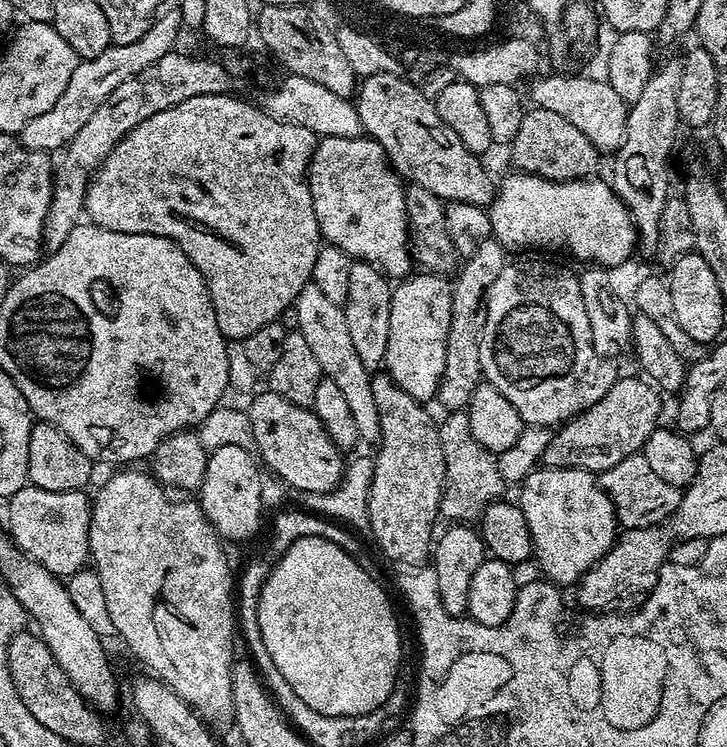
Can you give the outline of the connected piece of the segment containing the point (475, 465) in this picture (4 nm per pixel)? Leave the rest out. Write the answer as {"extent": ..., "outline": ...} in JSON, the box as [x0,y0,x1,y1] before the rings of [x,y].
{"extent":[439,411,506,522],"outline":[[[467,411],[447,413],[439,421],[442,458],[446,458],[444,492],[440,496],[440,516],[448,522],[476,522],[488,505],[499,501],[506,491],[498,462],[493,453],[486,451],[470,434],[470,418]]]}

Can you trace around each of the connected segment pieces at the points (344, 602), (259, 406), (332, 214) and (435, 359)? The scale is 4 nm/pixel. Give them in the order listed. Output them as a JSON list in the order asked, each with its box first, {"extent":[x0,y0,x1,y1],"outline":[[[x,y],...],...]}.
[{"extent":[256,536,396,716],"outline":[[[303,536],[300,541],[292,544],[290,550],[286,550],[283,560],[276,563],[276,567],[266,578],[258,594],[256,609],[262,642],[270,654],[270,659],[274,661],[274,666],[278,666],[278,674],[282,674],[286,682],[290,682],[294,694],[298,694],[298,698],[302,698],[302,702],[306,702],[310,710],[318,710],[318,714],[327,716],[357,716],[379,708],[390,699],[388,688],[396,684],[396,612],[388,608],[387,594],[380,592],[379,586],[372,584],[370,577],[364,576],[357,561],[351,559],[347,552],[341,552],[337,544],[327,543],[321,536]]]},{"extent":[246,390,346,494],"outline":[[[271,390],[255,396],[251,397],[252,405],[247,405],[246,411],[252,427],[252,443],[263,467],[268,467],[278,479],[285,480],[301,494],[333,492],[344,476],[346,460],[340,457],[343,456],[341,449],[336,447],[330,434],[326,434],[316,413],[311,408],[286,402],[286,398]]]},{"extent":[307,136,414,278],"outline":[[[364,136],[358,138],[323,137],[312,152],[312,160],[308,163],[307,178],[320,234],[327,243],[338,246],[338,250],[351,256],[353,261],[364,260],[368,264],[373,264],[389,278],[404,278],[413,271],[414,261],[408,247],[405,185],[401,177],[390,167],[388,157],[384,155],[378,141]]]},{"extent":[383,274,452,402],"outline":[[[431,274],[409,275],[392,289],[390,338],[386,341],[383,371],[402,390],[421,402],[436,395],[446,366],[446,338],[450,334],[452,286],[445,277]]]}]

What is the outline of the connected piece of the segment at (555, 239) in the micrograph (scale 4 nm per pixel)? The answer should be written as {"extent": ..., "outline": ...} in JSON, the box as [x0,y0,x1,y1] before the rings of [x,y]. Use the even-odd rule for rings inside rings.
{"extent":[487,170,638,270],"outline":[[[519,170],[511,173],[495,189],[492,203],[487,209],[492,223],[491,235],[506,250],[512,248],[549,248],[552,252],[569,252],[589,265],[616,270],[628,260],[628,255],[638,248],[635,222],[626,205],[616,196],[607,179],[547,180]]]}

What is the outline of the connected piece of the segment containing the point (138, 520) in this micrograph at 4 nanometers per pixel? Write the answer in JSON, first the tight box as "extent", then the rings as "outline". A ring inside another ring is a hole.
{"extent":[90,470,238,730],"outline":[[[132,470],[113,471],[116,473],[91,501],[90,564],[96,567],[100,579],[108,620],[124,639],[125,646],[152,671],[149,673],[174,690],[205,724],[216,730],[227,724],[229,727],[234,720],[232,639],[238,636],[238,612],[234,607],[234,580],[232,584],[225,545],[195,499],[173,494],[147,471],[128,471]]]}

